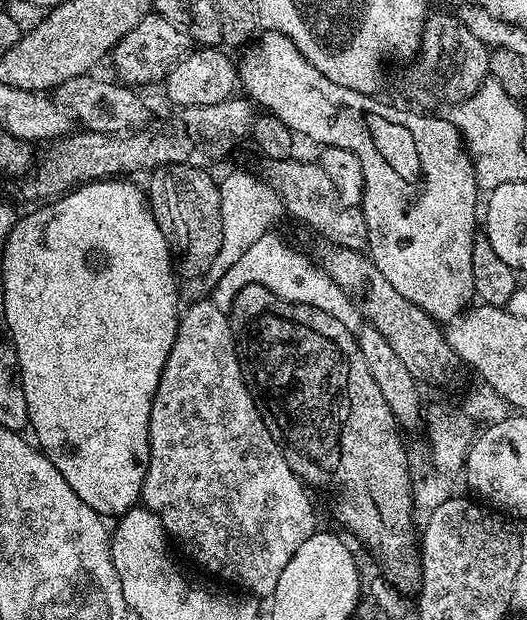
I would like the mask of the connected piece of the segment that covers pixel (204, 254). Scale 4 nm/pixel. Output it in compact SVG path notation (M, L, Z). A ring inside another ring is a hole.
M167 164L161 168L152 169L150 175L147 177L148 188L146 187L146 199L152 209L154 218L158 222L158 226L162 230L162 234L168 243L168 249L172 252L172 256L184 256L182 262L177 262L174 266L186 266L190 270L190 278L192 278L192 270L194 270L194 278L203 276L206 270L210 270L210 266L214 262L214 258L218 258L218 250L222 246L222 214L220 213L220 190L217 181L211 180L208 177L209 173L202 168L191 168L188 164Z

